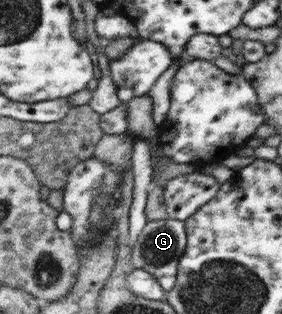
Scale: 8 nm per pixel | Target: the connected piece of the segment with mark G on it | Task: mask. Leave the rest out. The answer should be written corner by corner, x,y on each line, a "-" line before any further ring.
176,219
149,221
143,228
131,251
131,262
135,269
154,274
166,291
172,290
177,280
179,259
186,249
184,222

